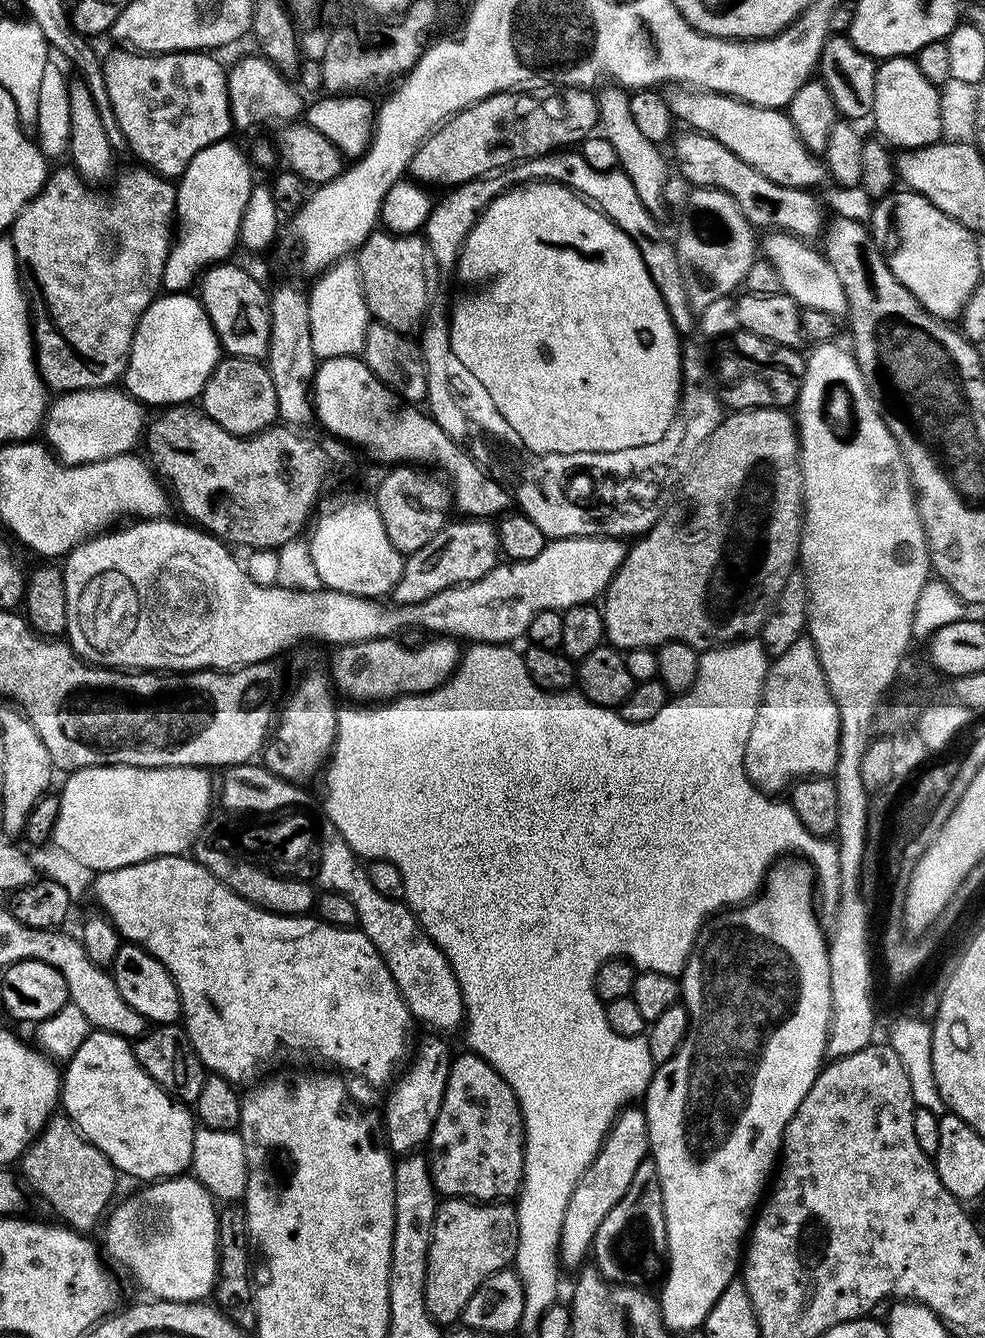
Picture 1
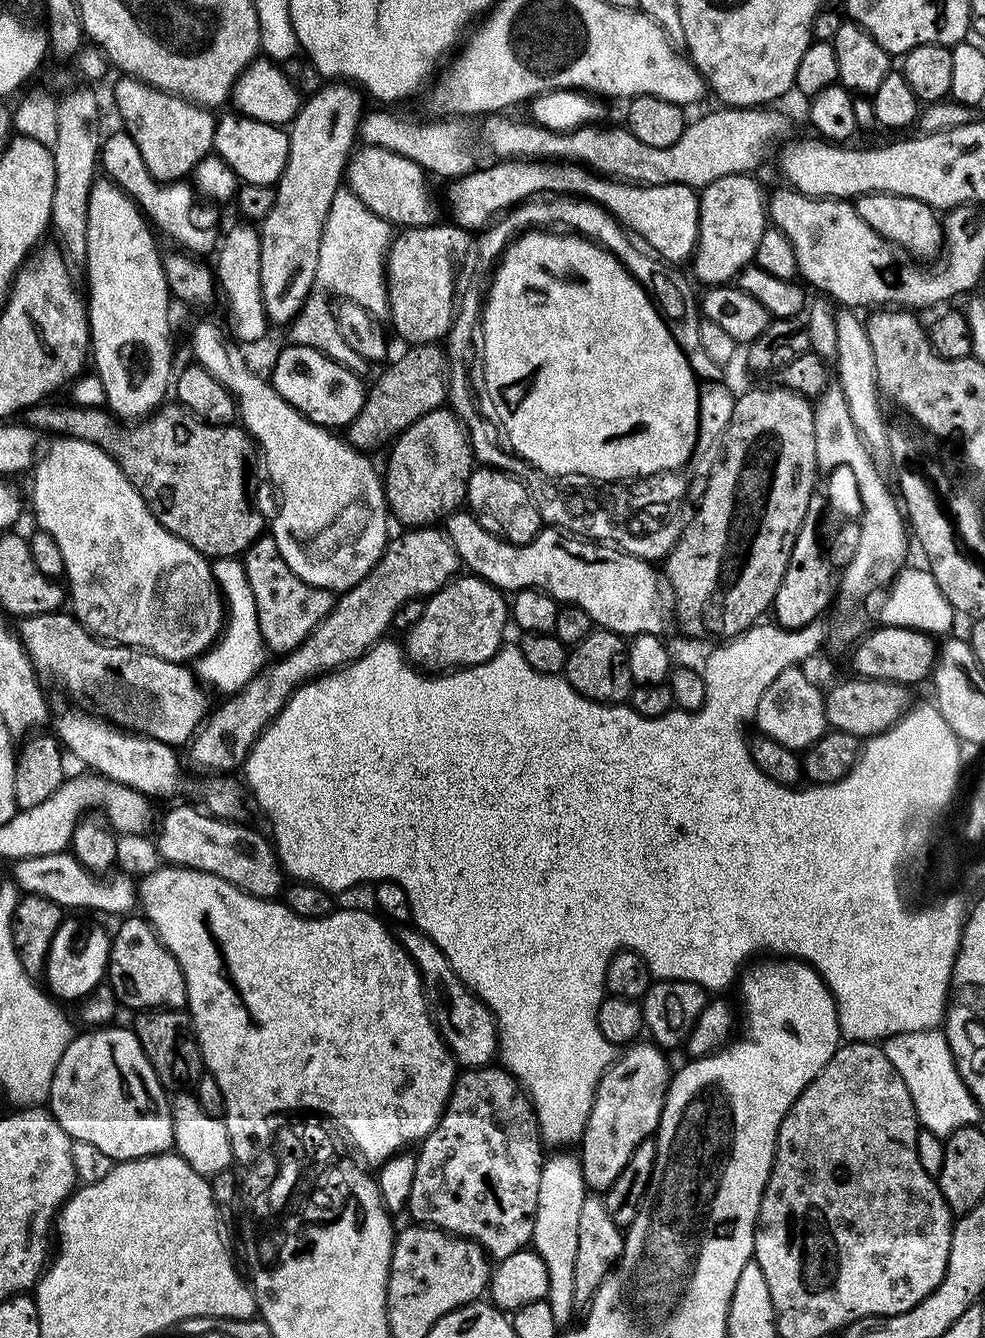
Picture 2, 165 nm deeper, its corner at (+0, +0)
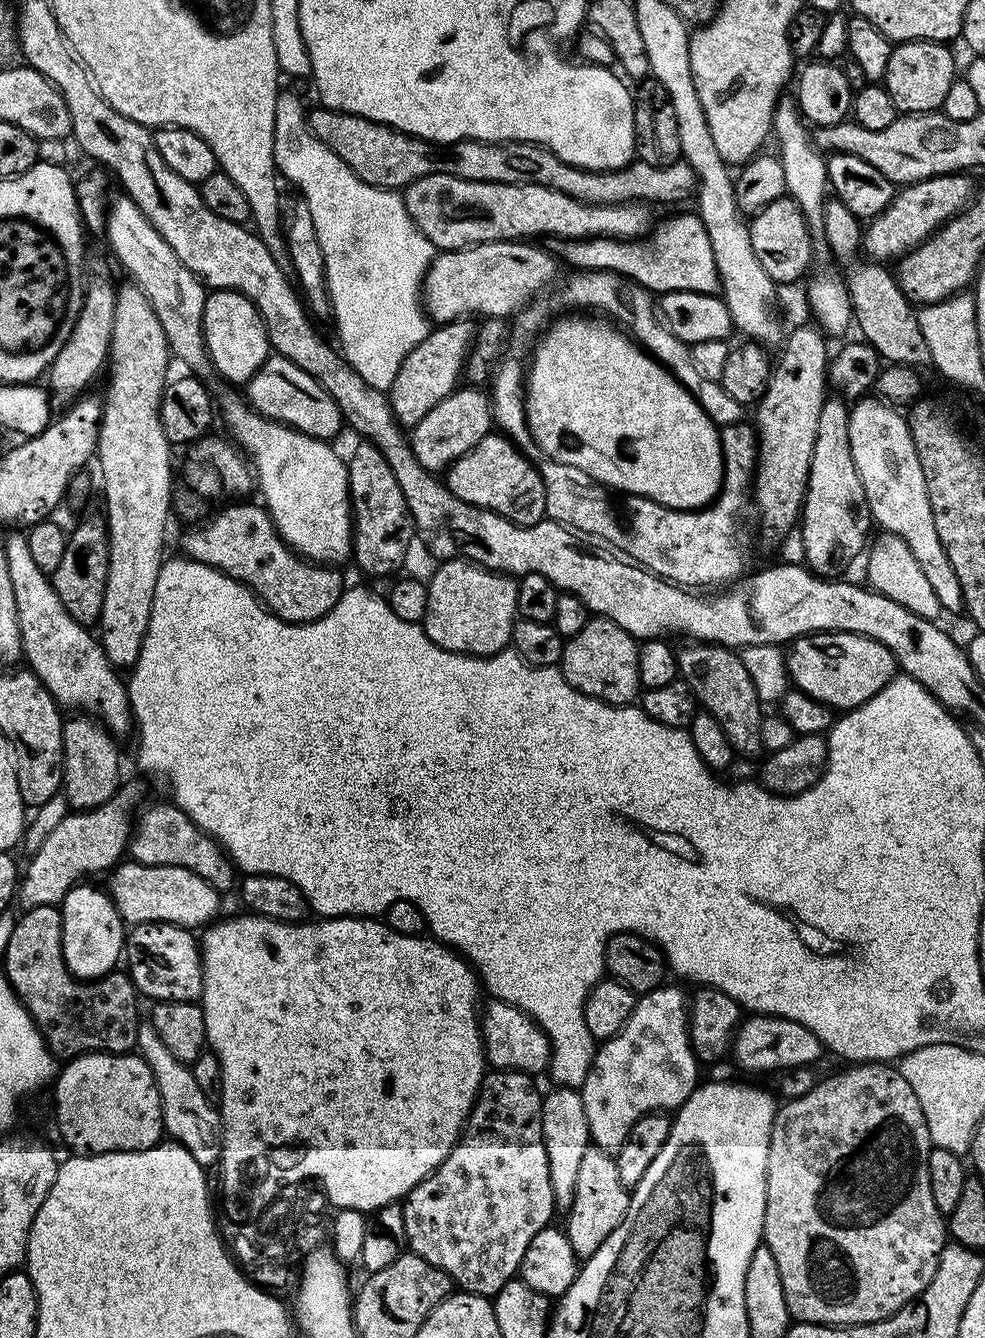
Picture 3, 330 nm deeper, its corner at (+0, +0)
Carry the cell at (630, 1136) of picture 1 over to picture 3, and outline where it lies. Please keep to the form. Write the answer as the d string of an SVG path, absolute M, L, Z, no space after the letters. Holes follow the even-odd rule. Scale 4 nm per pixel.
M661 986L652 992L643 993L637 999L624 1029L614 1038L603 1041L597 1047L596 1055L592 1057L592 1068L588 1072L588 1077L584 1079L579 1093L586 1106L588 1135L595 1147L609 1150L620 1148L622 1142L626 1142L626 1134L630 1134L630 1126L634 1126L638 1118L651 1112L668 1114L678 1110L698 1086L701 1065L688 1037L690 1000L686 992L684 996L682 989L668 987Z

